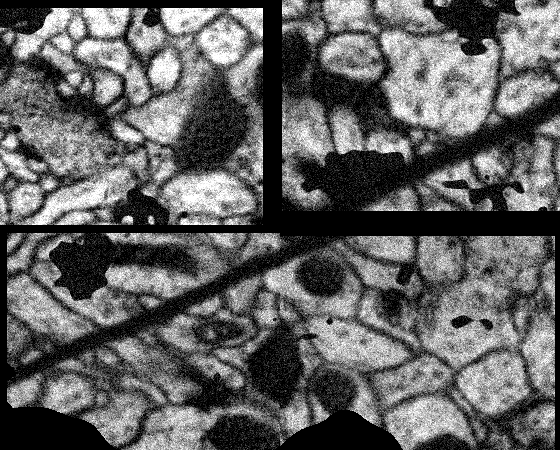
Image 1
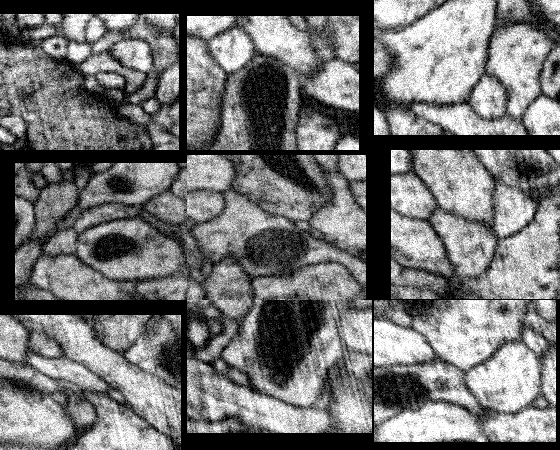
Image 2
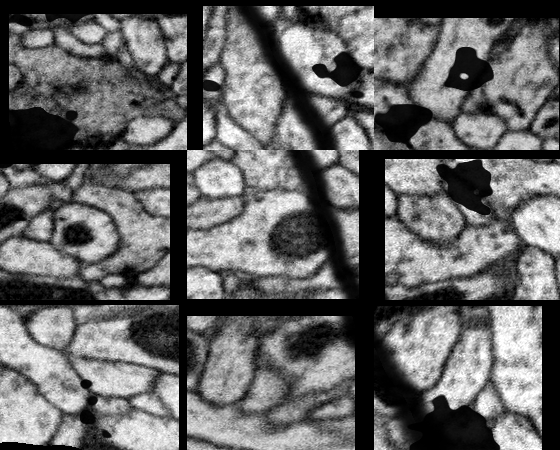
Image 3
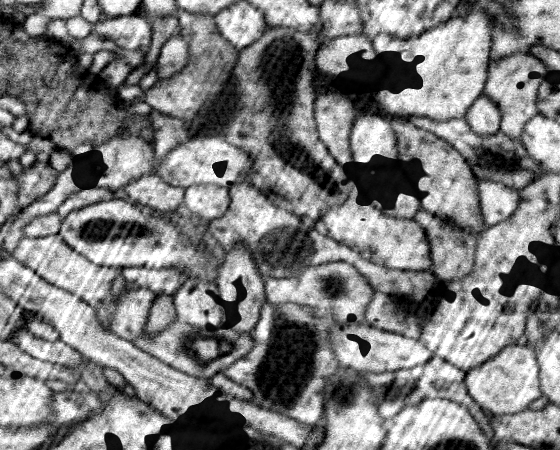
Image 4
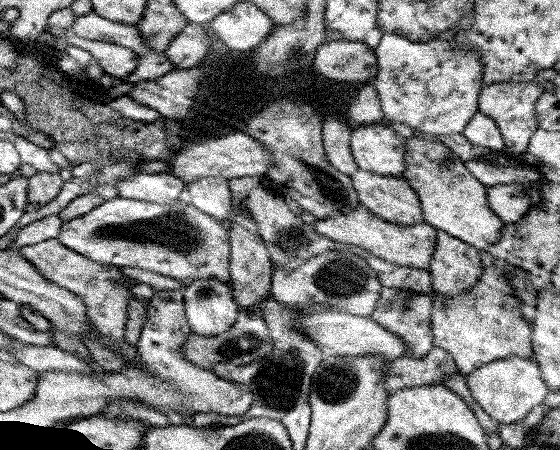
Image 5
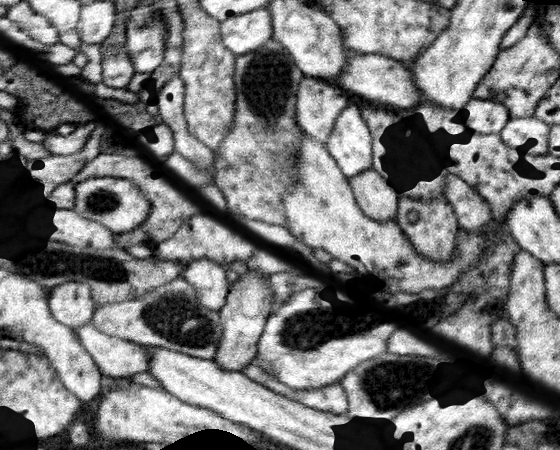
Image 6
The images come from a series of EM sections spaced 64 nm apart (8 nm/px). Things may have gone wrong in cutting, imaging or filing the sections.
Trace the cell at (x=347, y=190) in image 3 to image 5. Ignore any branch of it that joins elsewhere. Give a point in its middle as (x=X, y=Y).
(x=392, y=198)

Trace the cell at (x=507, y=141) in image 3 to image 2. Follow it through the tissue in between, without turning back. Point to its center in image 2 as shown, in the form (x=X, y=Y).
(x=551, y=124)

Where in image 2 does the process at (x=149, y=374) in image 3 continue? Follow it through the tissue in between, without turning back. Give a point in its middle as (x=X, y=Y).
(x=66, y=369)

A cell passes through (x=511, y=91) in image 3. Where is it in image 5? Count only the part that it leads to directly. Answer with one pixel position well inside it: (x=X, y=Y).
(x=510, y=105)

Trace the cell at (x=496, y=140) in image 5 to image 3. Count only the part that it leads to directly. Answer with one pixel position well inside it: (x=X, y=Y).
(x=481, y=131)

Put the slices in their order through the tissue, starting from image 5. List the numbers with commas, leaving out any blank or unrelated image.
5, 1, 4, 2, 6, 3

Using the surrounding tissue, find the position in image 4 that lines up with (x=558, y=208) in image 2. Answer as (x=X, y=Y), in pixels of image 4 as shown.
(x=537, y=198)

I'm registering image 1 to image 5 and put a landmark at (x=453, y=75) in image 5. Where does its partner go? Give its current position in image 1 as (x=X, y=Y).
(x=465, y=71)

